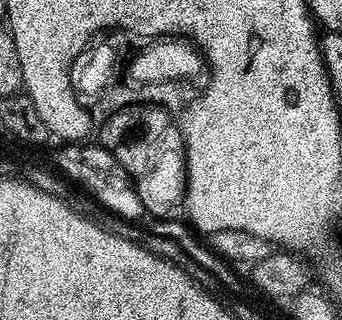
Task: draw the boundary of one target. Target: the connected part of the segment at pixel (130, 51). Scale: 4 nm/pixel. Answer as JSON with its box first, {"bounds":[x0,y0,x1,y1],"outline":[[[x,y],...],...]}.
{"bounds":[90,23,215,113],"outline":[[[103,23],[103,27],[95,27],[90,43],[121,43],[121,75],[129,77],[125,79],[129,83],[125,99],[131,105],[140,102],[139,83],[167,83],[162,106],[171,113],[182,113],[189,105],[203,103],[215,83],[215,63],[207,55],[207,47],[187,31],[135,31],[123,23]]]}

